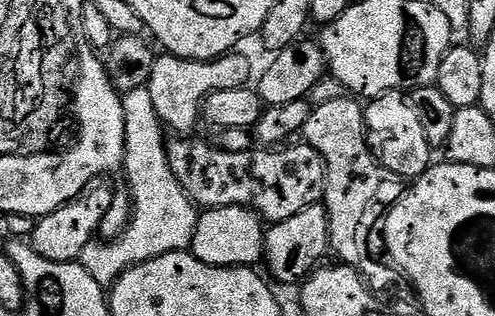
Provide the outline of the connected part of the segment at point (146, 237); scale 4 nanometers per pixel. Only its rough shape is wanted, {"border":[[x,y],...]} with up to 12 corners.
{"border":[[145,86],[121,96],[129,222],[80,264],[112,286],[193,243],[198,209],[171,174]]}

